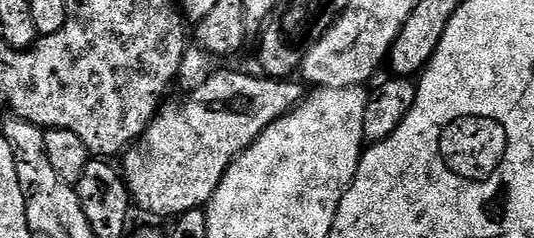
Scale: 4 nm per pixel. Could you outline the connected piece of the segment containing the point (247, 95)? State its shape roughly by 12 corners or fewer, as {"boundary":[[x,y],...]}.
{"boundary":[[215,69],[120,162],[158,218],[203,209],[308,93]]}

